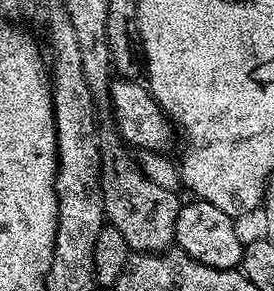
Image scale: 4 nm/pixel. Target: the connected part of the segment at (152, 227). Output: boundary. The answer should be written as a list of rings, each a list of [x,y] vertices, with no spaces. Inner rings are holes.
[[[102,128],[98,132],[98,147],[102,157],[102,199],[107,223],[114,226],[124,240],[128,240],[131,251],[139,254],[169,251],[175,245],[179,195],[173,190],[160,188],[160,184],[152,184],[152,180],[140,172],[135,155],[123,142],[122,135],[117,129],[109,129]]]

